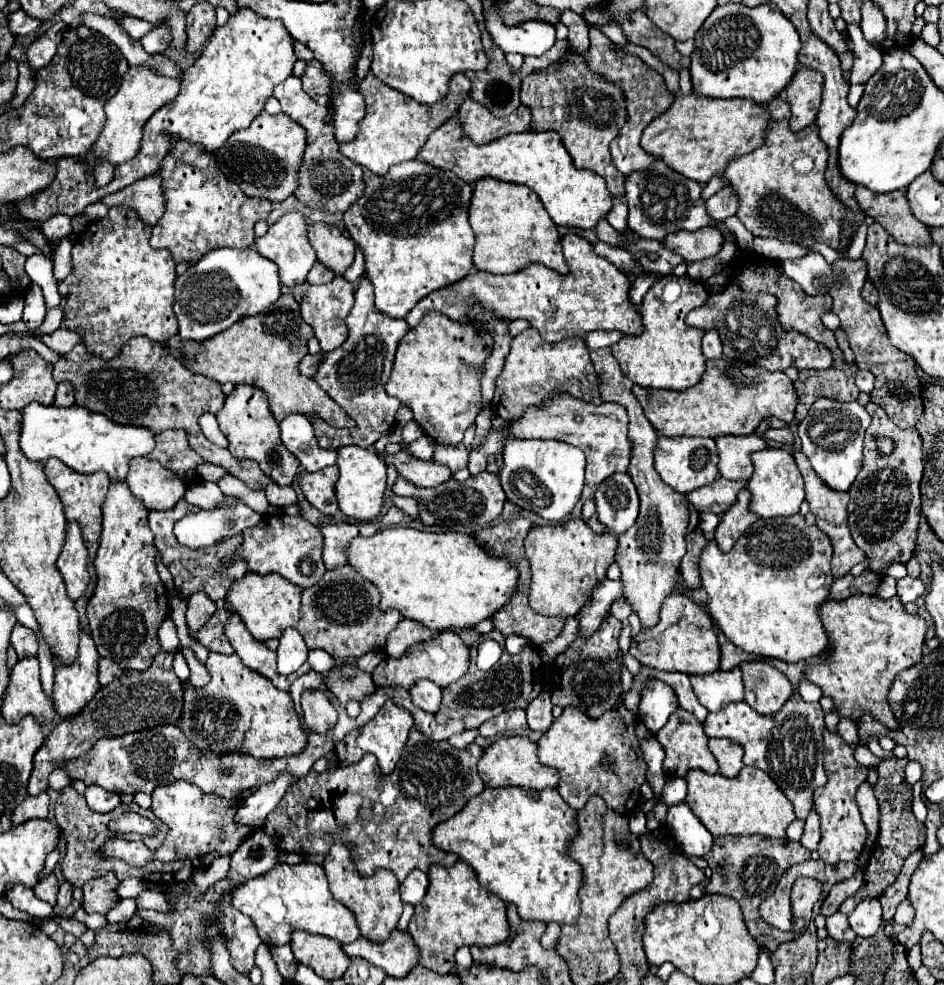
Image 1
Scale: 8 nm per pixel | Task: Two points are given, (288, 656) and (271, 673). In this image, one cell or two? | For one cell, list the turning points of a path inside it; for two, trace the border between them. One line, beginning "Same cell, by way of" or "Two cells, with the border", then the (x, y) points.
Two cells, with the border (275, 651), (277, 653), (277, 670), (278, 673), (281, 673), (282, 675), (288, 676), (292, 673), (295, 673), (305, 662), (307, 662)

